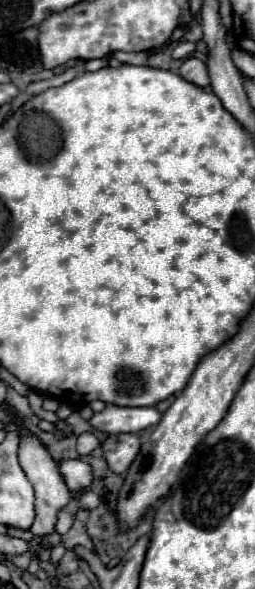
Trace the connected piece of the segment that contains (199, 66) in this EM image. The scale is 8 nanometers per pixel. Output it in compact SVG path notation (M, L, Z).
M188 58L184 60L184 64L180 66L180 76L186 78L192 84L198 84L202 88L210 86L210 78L208 78L208 70L206 64L200 62L198 58Z

